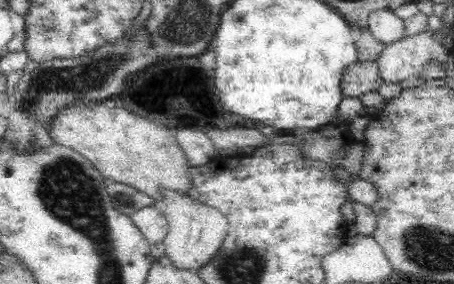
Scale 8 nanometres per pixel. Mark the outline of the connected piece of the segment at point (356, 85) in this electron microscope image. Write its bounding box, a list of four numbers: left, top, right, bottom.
[341,60,383,97]

